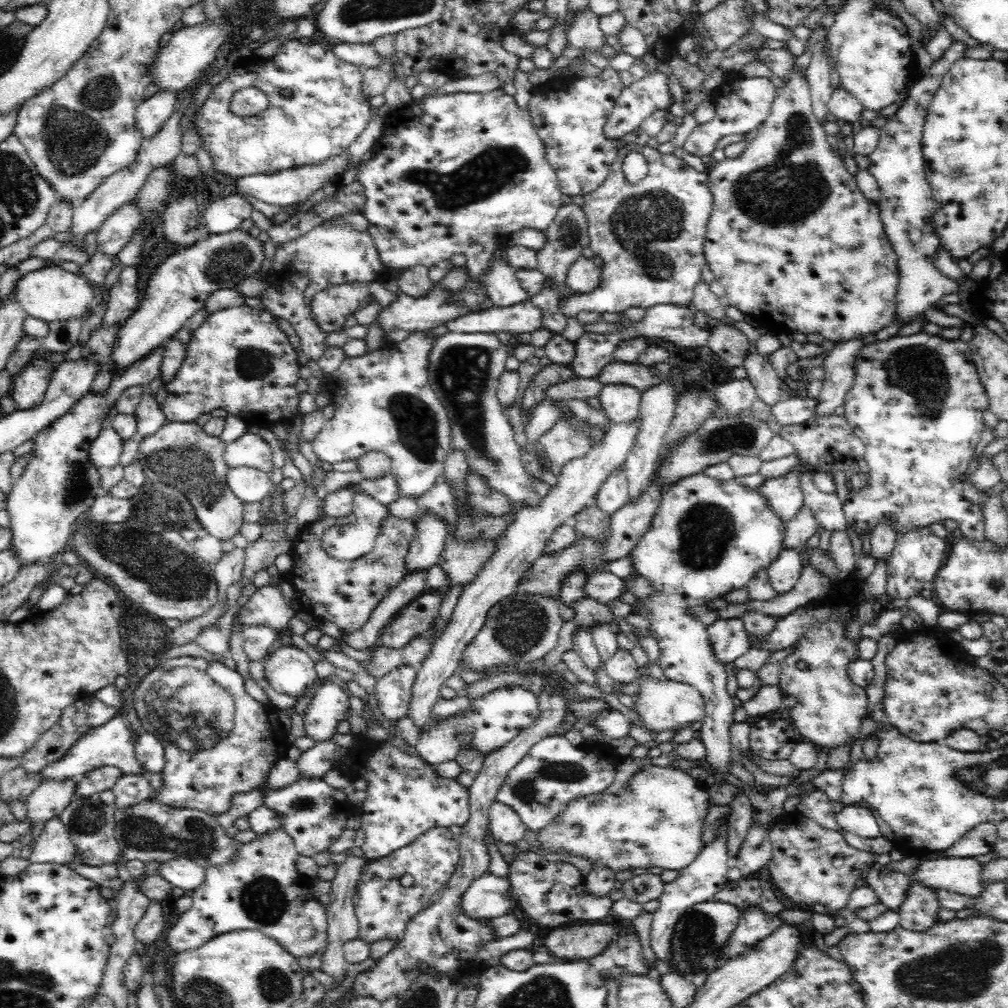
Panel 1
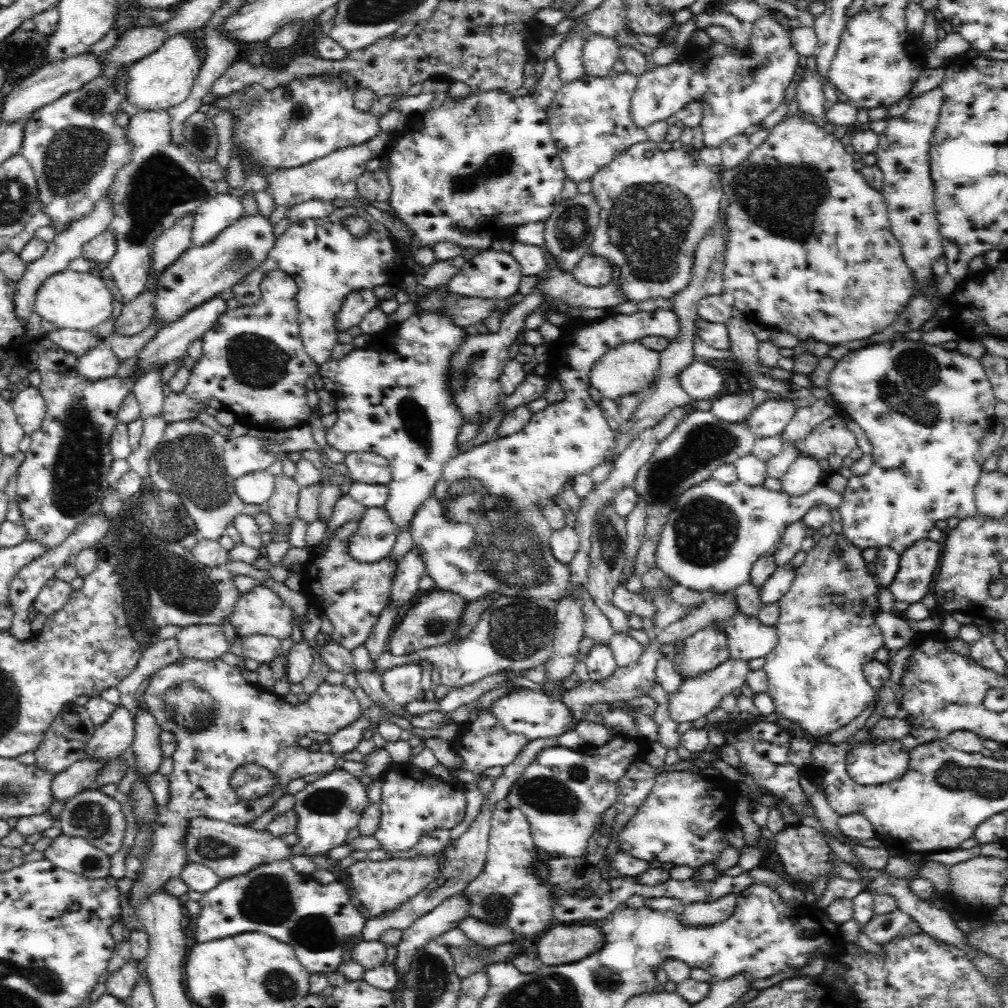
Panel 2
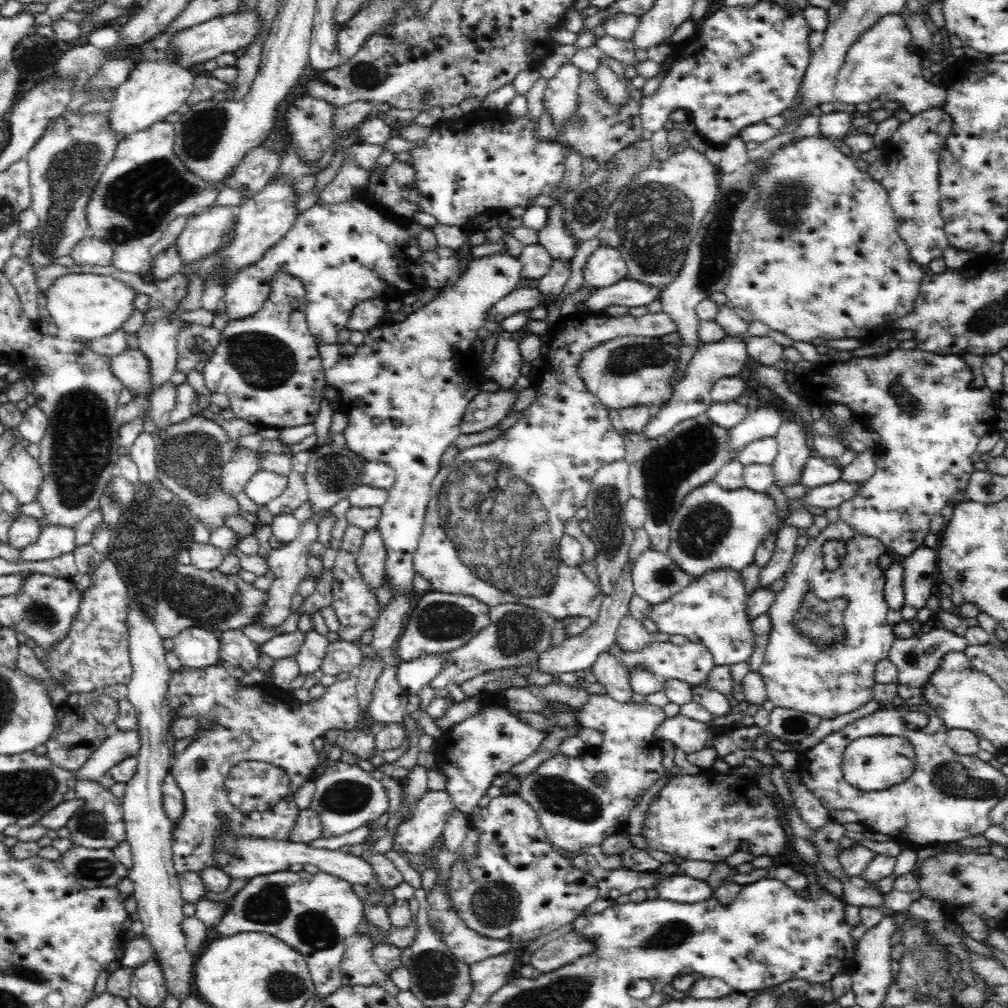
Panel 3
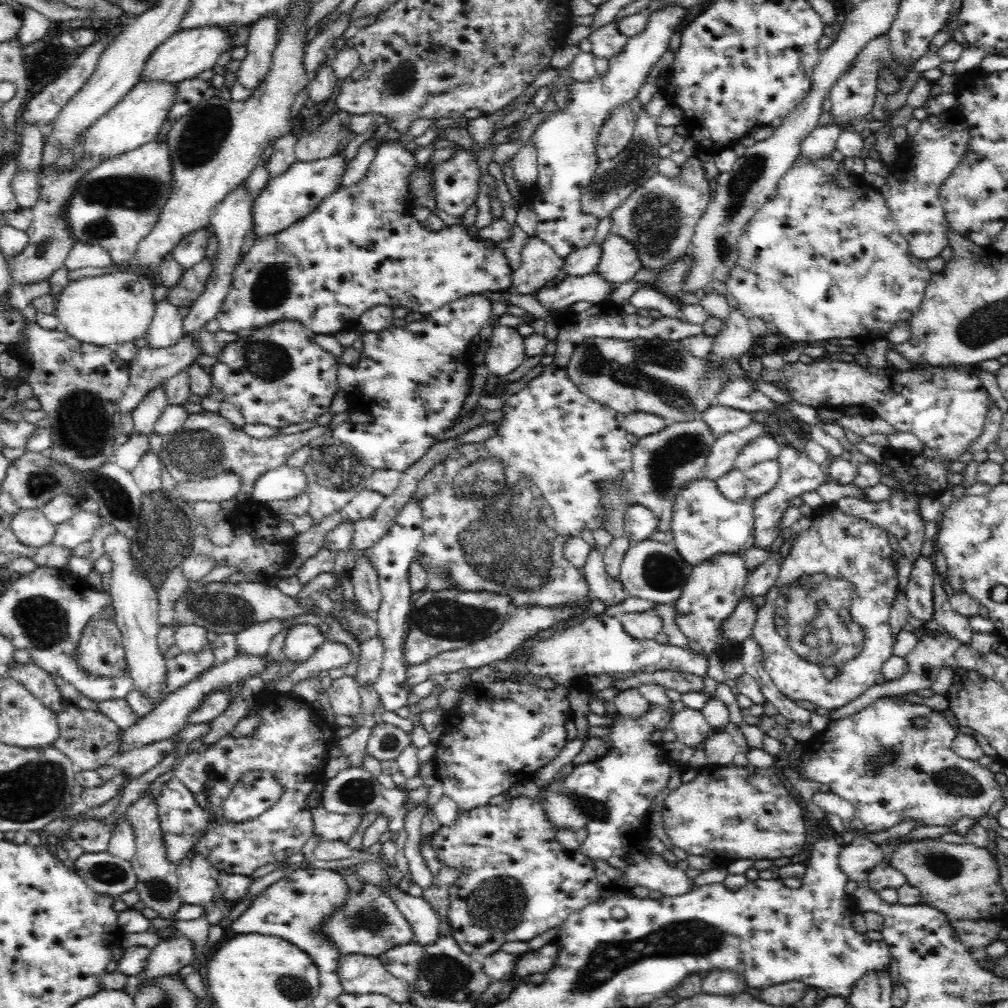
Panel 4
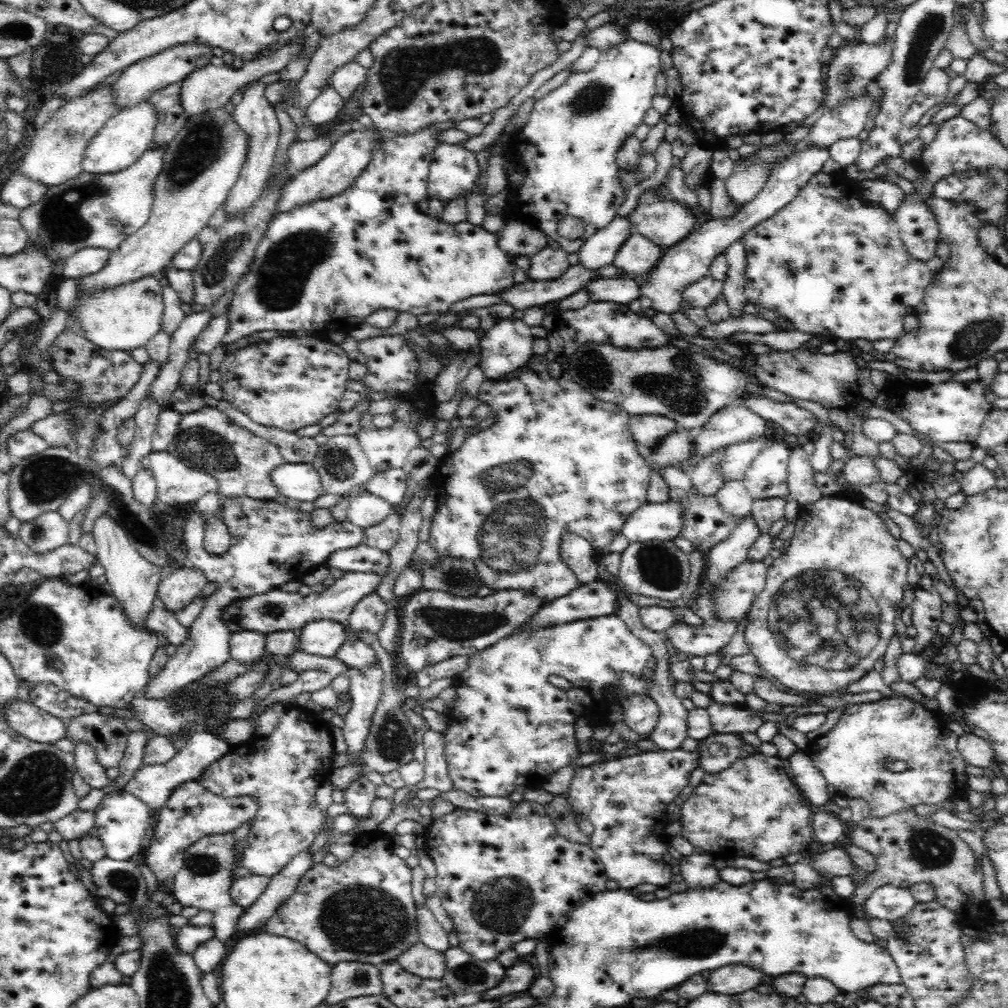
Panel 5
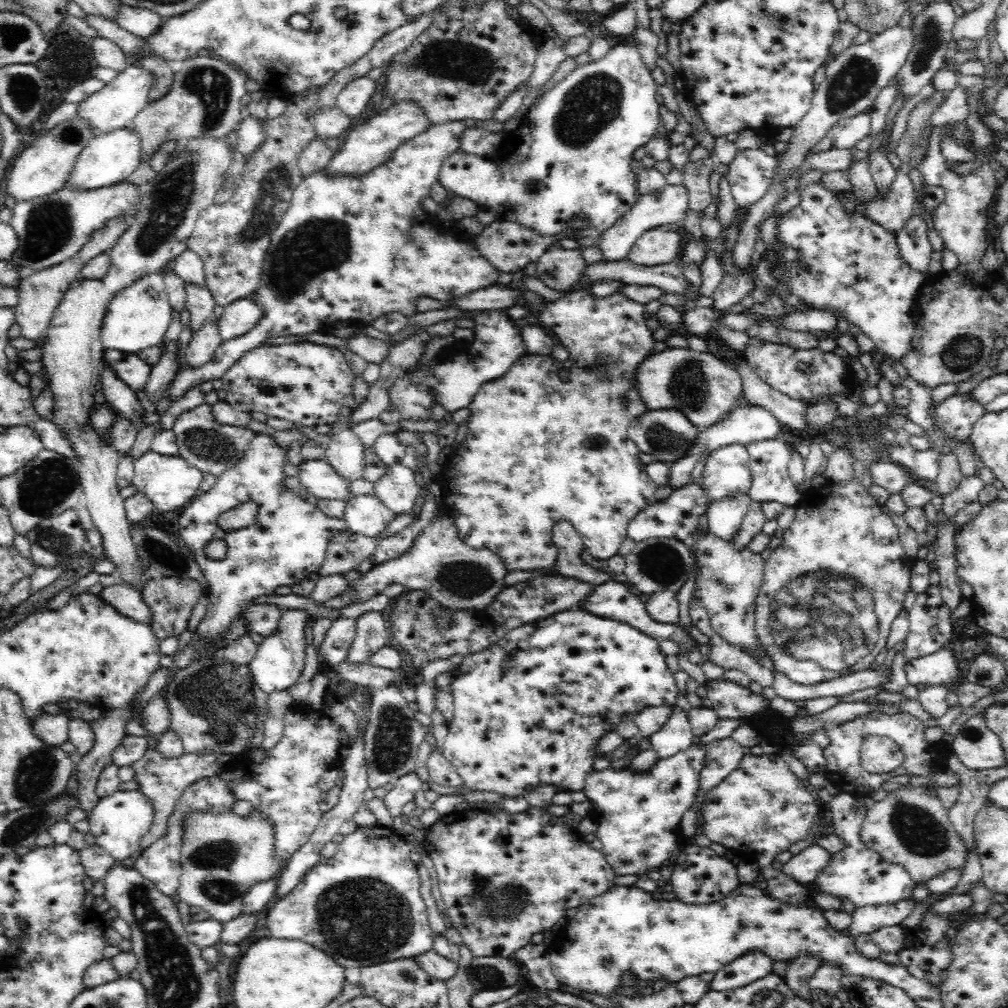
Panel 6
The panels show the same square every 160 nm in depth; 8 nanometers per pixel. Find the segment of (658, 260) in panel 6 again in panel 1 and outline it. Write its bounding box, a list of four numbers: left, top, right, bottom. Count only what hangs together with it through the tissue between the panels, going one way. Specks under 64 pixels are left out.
[565,255,601,294]

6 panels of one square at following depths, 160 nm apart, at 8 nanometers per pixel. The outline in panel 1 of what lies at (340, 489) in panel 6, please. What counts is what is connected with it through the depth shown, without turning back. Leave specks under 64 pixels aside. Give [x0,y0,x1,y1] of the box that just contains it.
[227,466,274,503]

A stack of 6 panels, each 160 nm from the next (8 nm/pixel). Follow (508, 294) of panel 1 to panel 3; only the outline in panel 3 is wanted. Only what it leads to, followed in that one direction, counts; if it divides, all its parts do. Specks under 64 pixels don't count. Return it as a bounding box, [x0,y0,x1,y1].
[318,253,522,592]

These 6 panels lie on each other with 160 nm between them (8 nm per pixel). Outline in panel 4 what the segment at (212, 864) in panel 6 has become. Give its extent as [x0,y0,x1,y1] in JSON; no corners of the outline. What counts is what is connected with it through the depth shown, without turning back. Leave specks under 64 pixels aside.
[177,855,221,905]

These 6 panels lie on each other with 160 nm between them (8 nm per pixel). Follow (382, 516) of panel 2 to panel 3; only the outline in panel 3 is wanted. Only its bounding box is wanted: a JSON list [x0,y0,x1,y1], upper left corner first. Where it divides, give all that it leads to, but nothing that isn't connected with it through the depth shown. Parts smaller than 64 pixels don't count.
[357,528,387,588]

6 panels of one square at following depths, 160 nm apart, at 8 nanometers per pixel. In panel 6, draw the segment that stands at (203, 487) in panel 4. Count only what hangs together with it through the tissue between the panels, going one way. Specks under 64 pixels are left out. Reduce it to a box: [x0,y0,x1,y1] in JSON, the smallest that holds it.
[132,450,204,512]

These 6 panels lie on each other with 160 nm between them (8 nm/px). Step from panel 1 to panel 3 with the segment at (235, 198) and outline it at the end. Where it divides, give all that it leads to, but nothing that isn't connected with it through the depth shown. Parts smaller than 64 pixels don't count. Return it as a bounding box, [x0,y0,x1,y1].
[178,205,236,265]

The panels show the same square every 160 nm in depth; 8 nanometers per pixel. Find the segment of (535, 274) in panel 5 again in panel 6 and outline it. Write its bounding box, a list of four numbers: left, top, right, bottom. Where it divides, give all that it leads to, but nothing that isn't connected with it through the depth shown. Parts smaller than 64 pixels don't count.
[535,247,587,292]

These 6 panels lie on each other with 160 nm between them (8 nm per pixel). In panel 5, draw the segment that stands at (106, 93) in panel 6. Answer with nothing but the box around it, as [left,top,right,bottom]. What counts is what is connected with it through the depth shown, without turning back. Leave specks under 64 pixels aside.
[113,42,214,110]

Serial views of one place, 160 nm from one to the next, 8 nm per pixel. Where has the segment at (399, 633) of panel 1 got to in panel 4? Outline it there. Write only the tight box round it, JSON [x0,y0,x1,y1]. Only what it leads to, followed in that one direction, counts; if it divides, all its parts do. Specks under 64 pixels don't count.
[403,589,510,665]

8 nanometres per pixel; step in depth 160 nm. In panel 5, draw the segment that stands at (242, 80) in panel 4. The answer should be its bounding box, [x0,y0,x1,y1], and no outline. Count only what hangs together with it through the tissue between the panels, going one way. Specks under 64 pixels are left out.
[224,80,280,220]

